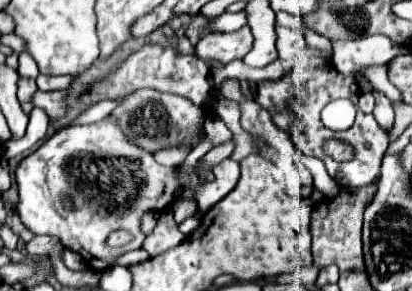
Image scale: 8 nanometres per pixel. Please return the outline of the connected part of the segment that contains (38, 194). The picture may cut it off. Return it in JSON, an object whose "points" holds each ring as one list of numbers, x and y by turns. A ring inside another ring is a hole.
{"points":[[109,115,97,123,71,125,57,131,33,155,19,163,17,213,31,233,57,237,63,247,85,257,85,263,91,269,105,271,107,267,113,267,123,253,143,247,143,215,171,207,179,189,191,189,199,211,205,213,239,181,239,163,233,159,221,161,211,171,215,181,205,181,201,177,201,161,197,161,193,171,159,165,151,153,131,143,117,119],[67,199,71,201,71,209,65,209],[115,229,131,231,133,241,121,249,107,247,105,239]]}

